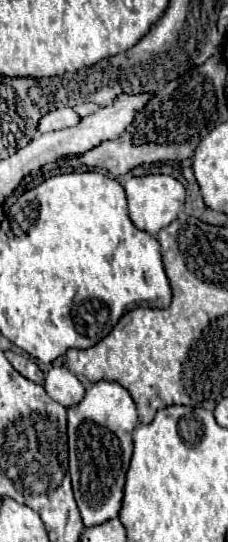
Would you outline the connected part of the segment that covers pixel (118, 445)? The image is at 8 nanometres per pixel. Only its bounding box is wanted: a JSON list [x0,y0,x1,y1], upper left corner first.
[67,382,139,526]

